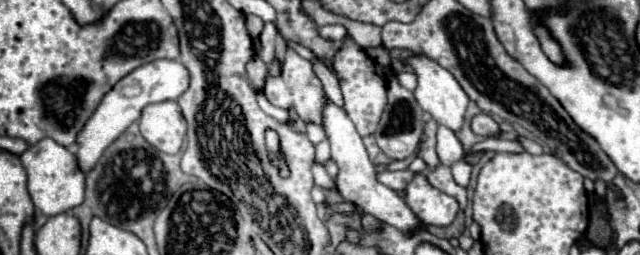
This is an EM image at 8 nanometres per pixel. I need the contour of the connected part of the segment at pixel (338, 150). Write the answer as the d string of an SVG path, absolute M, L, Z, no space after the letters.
M330 100L326 102L326 108L324 108L324 130L326 130L326 136L332 146L332 160L340 168L338 178L336 178L340 196L344 200L356 204L358 208L362 208L362 212L368 212L368 214L376 216L378 220L398 228L404 236L412 236L416 230L420 230L422 224L414 216L414 212L406 206L404 198L398 192L390 190L388 186L384 186L376 180L376 168L366 154L366 148L362 144L362 138L358 136L358 130L354 128L348 114L344 110L340 110L338 106L334 106Z

